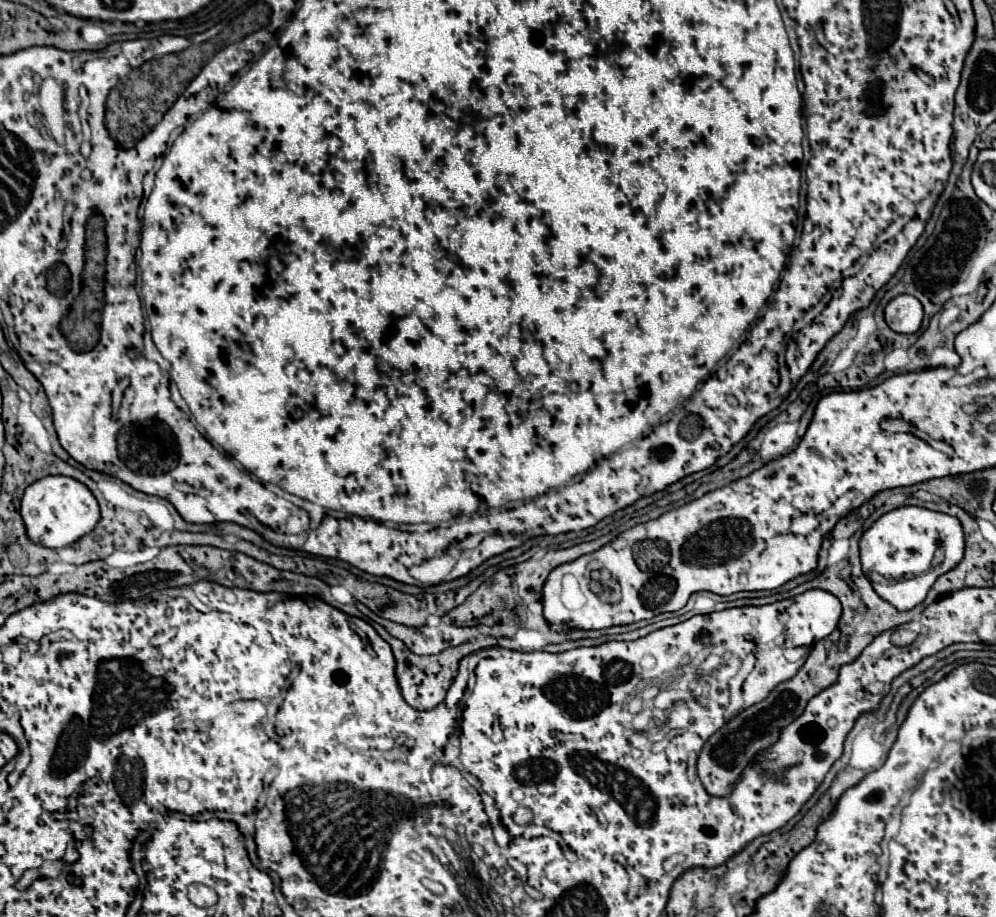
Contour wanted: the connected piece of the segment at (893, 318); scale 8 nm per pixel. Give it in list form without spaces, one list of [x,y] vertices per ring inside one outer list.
[[[897,295],[885,307],[885,321],[895,333],[915,333],[923,321],[923,307],[913,295]]]

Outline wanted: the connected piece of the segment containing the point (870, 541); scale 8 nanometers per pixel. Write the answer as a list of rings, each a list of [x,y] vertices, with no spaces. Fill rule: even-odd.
[[[899,507],[881,515],[859,541],[861,565],[865,575],[877,575],[873,579],[875,593],[891,603],[899,611],[909,611],[919,605],[935,579],[953,569],[964,557],[964,532],[957,517],[929,511],[925,507]],[[937,541],[943,543],[943,557],[935,565]]]

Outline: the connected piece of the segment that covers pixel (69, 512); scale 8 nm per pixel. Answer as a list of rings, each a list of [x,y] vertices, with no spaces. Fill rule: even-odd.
[[[49,475],[25,489],[25,495],[21,499],[21,517],[29,541],[35,545],[49,549],[69,547],[93,531],[99,521],[99,503],[83,483],[65,475]]]

